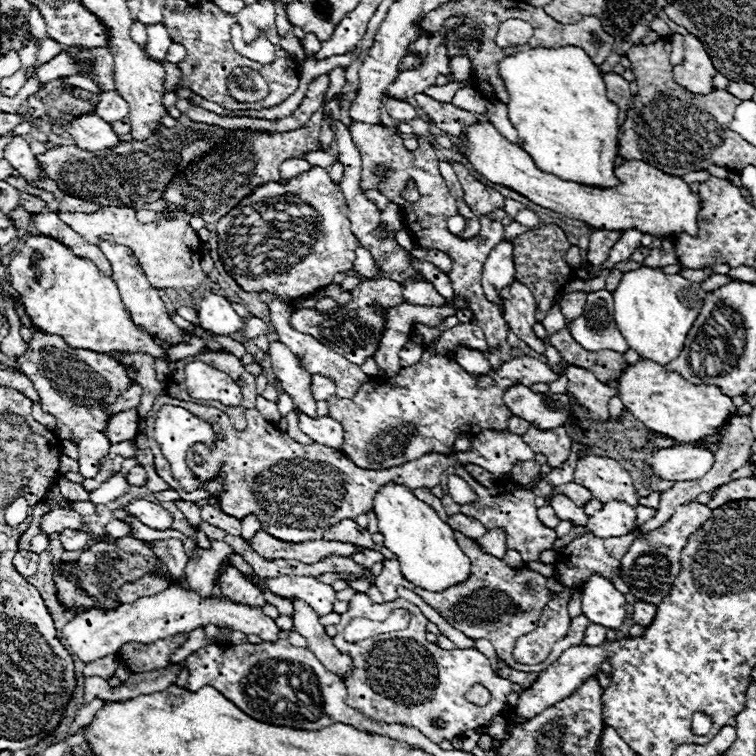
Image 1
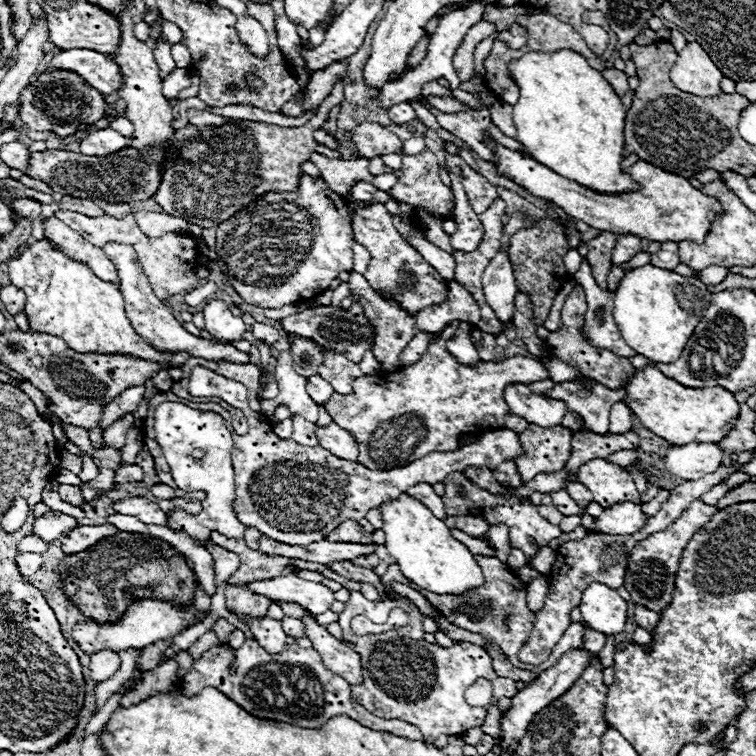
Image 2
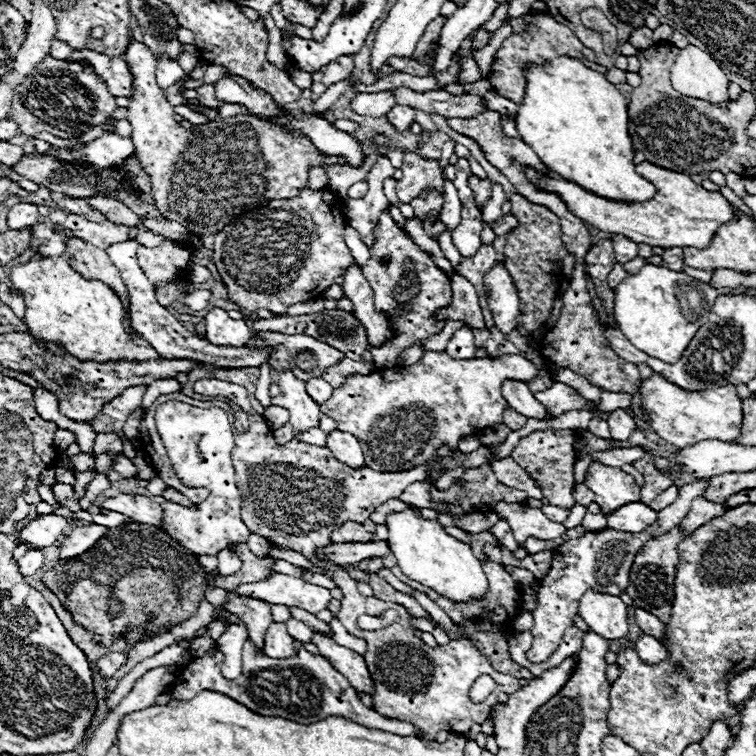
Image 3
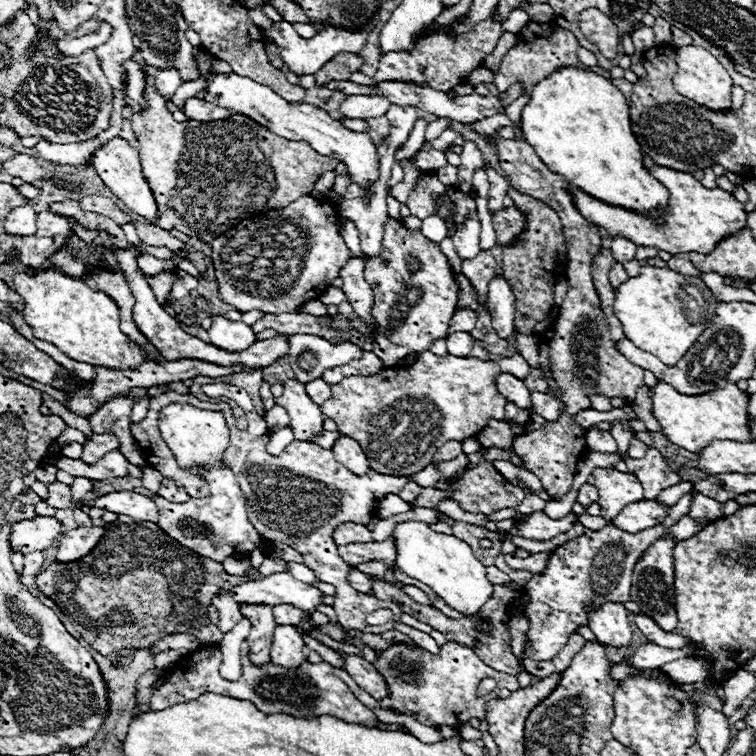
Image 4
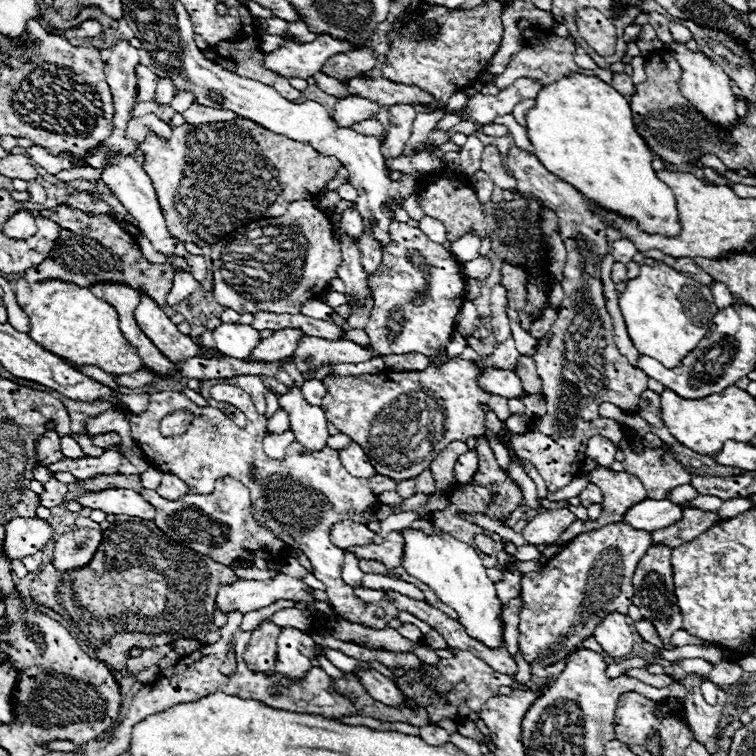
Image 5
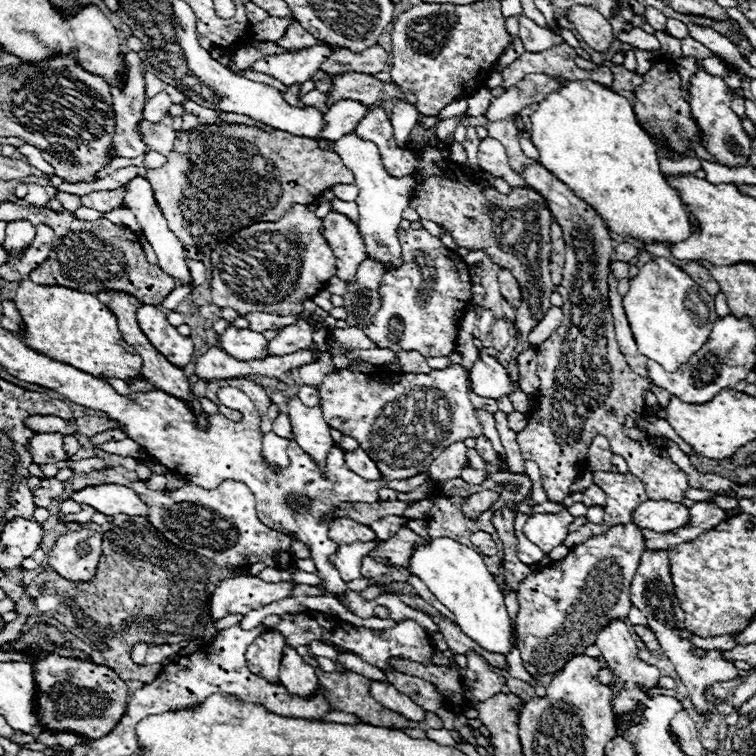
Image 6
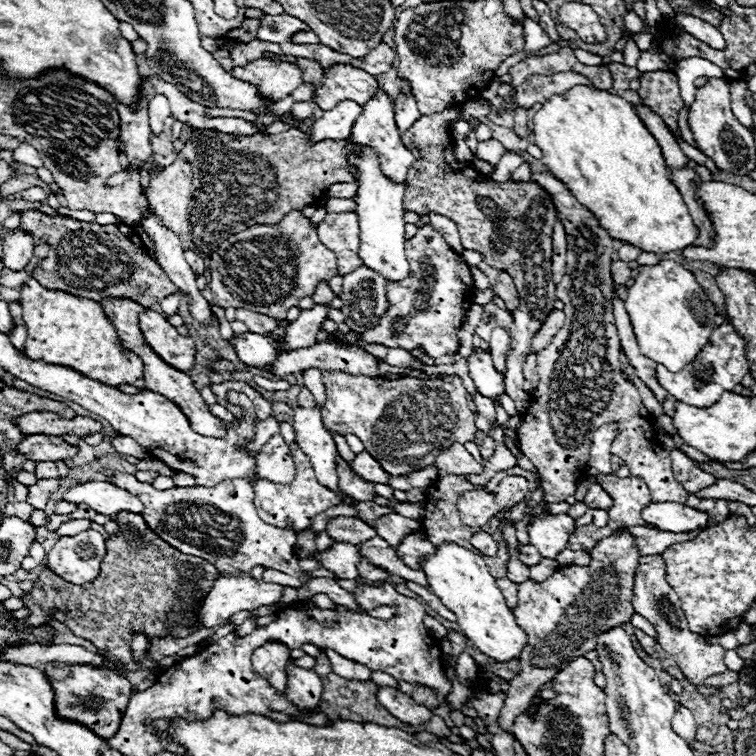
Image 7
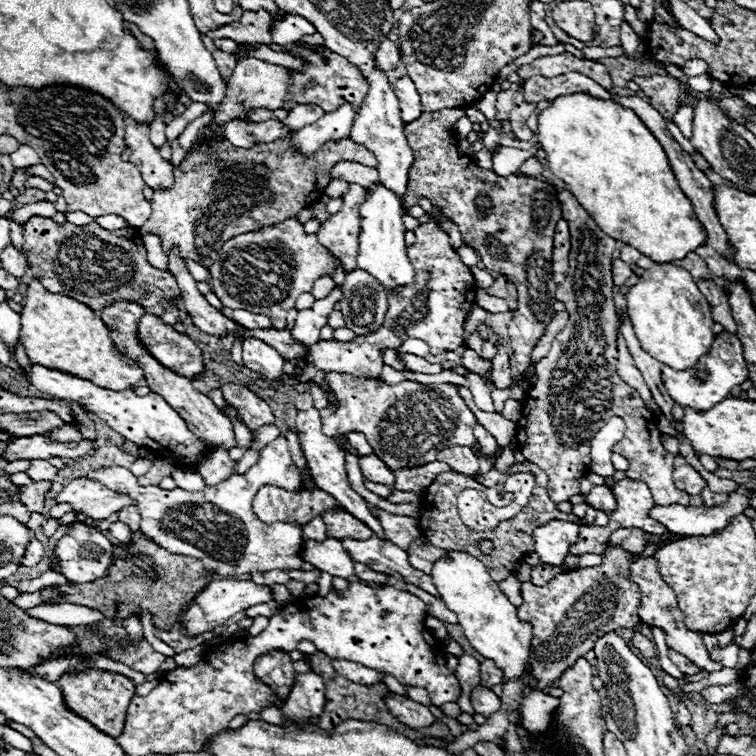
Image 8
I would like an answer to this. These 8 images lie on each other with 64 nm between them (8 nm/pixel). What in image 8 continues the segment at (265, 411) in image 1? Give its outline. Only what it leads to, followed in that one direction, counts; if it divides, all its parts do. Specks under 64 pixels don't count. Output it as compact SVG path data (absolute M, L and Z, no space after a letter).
M310 408L310 410L306 410L306 412L298 412L298 414L296 414L296 432L298 432L300 448L302 448L302 452L304 452L306 460L308 460L312 478L316 480L318 488L324 490L324 492L328 492L328 494L332 494L332 496L340 502L340 506L342 506L346 512L354 514L356 518L362 518L380 538L384 538L378 520L368 512L368 502L366 502L362 496L358 496L358 494L350 488L350 482L348 482L348 476L346 476L346 466L344 466L344 452L340 450L340 446L338 446L338 442L336 442L334 438L330 438L330 436L326 436L326 434L322 432L320 414L318 414L316 408Z

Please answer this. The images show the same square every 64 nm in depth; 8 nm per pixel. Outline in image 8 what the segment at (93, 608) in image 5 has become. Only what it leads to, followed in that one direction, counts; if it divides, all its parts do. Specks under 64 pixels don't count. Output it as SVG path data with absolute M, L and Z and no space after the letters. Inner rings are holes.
M126 506L124 510L120 510L118 520L124 522L130 530L132 530L132 542L134 546L124 546L124 544L114 544L114 560L112 566L108 568L104 578L98 578L94 582L86 582L86 584L70 584L70 586L58 586L62 596L56 602L46 602L46 604L62 604L62 602L70 602L70 604L80 604L80 606L88 606L94 608L98 612L102 612L106 618L98 624L88 624L84 626L90 634L100 636L102 640L112 640L116 642L120 648L124 648L124 640L126 630L124 630L124 620L128 616L138 616L148 610L152 614L154 626L162 628L162 630L170 630L178 624L178 616L180 610L184 606L188 606L198 592L202 592L208 586L208 580L212 578L212 574L204 568L204 564L198 558L190 558L190 556L182 556L182 554L170 554L166 548L160 548L154 540L144 538L144 534L140 532L140 512L138 508L130 508ZM138 554L148 554L152 556L152 566L150 566L150 574L146 570L142 570L138 566Z

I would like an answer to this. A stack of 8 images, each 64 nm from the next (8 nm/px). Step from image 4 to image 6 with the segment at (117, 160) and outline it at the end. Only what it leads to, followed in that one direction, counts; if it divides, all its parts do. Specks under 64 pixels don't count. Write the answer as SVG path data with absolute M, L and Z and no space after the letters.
M134 176L130 178L126 184L126 192L124 192L124 200L126 200L126 206L128 210L136 216L140 228L142 228L142 234L146 236L146 240L152 244L156 256L158 256L158 264L172 276L176 278L176 282L182 282L182 284L190 284L192 278L190 278L190 272L188 272L188 266L184 262L184 248L180 244L180 240L168 230L166 226L166 220L162 216L162 210L158 208L158 204L154 202L154 190L148 182L148 178L142 178L142 176Z

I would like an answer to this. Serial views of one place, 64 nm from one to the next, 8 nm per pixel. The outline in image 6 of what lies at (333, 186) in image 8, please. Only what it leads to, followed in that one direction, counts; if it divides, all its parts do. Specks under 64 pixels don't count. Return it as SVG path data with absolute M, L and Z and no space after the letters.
M336 184L336 186L334 186L334 196L336 196L338 200L350 202L350 200L356 200L358 188L356 188L354 184Z

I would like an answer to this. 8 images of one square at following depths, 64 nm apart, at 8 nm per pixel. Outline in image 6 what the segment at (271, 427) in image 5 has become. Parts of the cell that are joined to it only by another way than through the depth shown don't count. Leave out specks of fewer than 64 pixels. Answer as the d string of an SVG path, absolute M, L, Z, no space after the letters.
M278 414L274 424L272 424L272 432L282 436L282 438L292 438L292 428L290 428L290 418L286 414Z

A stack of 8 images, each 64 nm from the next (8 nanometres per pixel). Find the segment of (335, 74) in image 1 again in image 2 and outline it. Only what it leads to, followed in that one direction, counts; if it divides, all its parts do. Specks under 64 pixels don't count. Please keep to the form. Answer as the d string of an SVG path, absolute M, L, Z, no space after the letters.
M336 80L334 90L320 104L318 112L300 127L282 127L264 122L230 122L220 128L204 128L202 140L184 142L184 162L166 162L166 178L154 200L170 216L180 216L202 228L216 228L220 222L246 208L268 190L296 190L302 174L300 164L316 152L314 130L324 124L328 110L344 100L344 80Z

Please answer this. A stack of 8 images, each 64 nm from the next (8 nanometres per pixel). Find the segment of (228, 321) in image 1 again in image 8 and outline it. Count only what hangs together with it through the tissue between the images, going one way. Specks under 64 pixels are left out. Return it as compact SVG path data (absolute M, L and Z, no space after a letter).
M244 338L242 340L242 360L244 360L244 366L262 374L268 382L282 380L284 358L266 342L258 338Z

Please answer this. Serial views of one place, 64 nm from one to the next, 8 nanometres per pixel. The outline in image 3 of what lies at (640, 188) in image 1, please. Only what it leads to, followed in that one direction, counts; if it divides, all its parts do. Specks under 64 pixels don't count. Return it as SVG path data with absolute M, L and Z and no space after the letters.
M642 162L636 166L636 172L652 182L656 186L654 198L646 202L620 202L620 200L608 200L602 196L596 196L578 184L564 180L558 174L544 174L538 172L530 166L526 166L526 178L536 184L544 192L556 192L568 210L582 218L586 224L610 232L610 234L622 234L634 242L644 242L648 246L660 246L660 248L670 248L670 246L698 246L706 248L710 238L714 236L714 230L722 224L734 218L732 208L728 206L728 200L720 192L710 192L704 190L702 186L696 186L690 176L678 174L672 170L662 170L660 166L654 166L650 162Z

